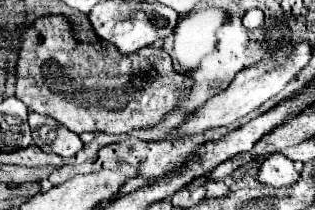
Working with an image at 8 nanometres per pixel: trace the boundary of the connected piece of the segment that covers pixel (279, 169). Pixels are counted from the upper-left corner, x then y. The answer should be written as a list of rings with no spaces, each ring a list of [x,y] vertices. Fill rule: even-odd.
[[[273,154],[263,162],[263,166],[259,168],[257,178],[263,184],[289,186],[289,184],[299,182],[299,172],[295,170],[295,166],[293,166],[293,162],[289,158],[285,158],[283,154]]]

